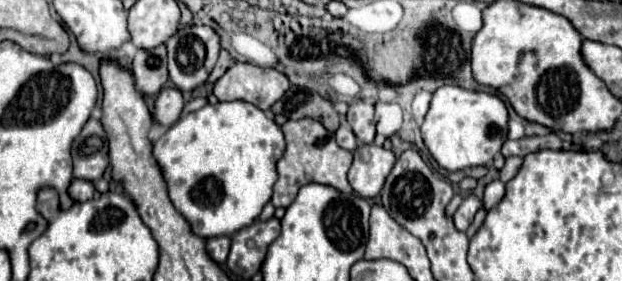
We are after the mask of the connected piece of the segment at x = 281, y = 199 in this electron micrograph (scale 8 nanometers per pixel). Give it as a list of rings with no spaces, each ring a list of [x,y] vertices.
[[[297,119],[297,121],[287,121],[283,127],[285,139],[287,139],[287,149],[283,159],[277,163],[277,173],[279,179],[273,189],[271,203],[275,207],[289,207],[293,199],[297,197],[297,191],[307,185],[307,183],[321,183],[335,187],[341,193],[351,193],[351,185],[347,181],[347,171],[353,161],[353,153],[347,149],[341,149],[335,141],[335,135],[329,133],[319,121],[315,119]]]

